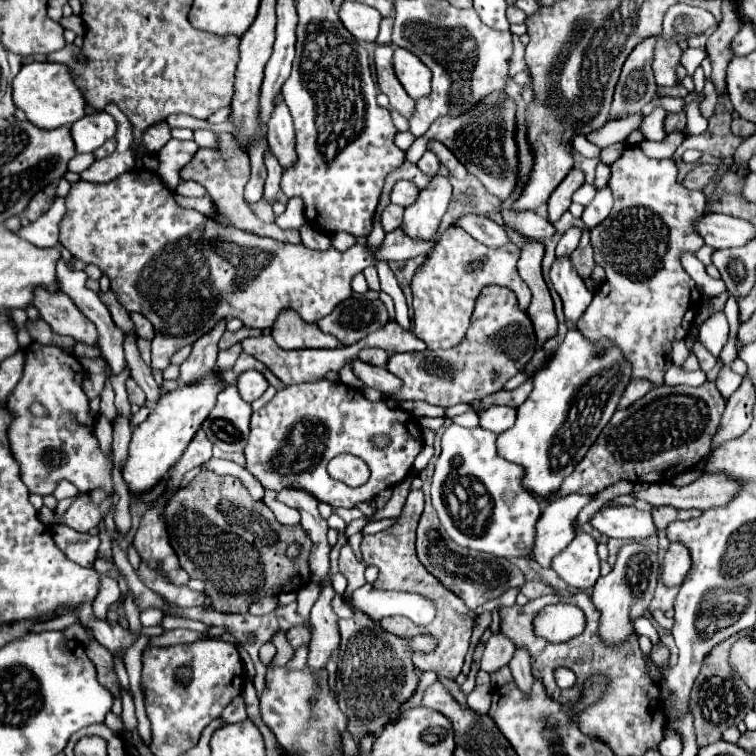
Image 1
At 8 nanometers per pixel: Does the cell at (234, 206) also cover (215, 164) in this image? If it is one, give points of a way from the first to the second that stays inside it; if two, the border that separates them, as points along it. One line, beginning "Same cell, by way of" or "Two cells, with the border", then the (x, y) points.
Same cell, by way of (227, 185)

